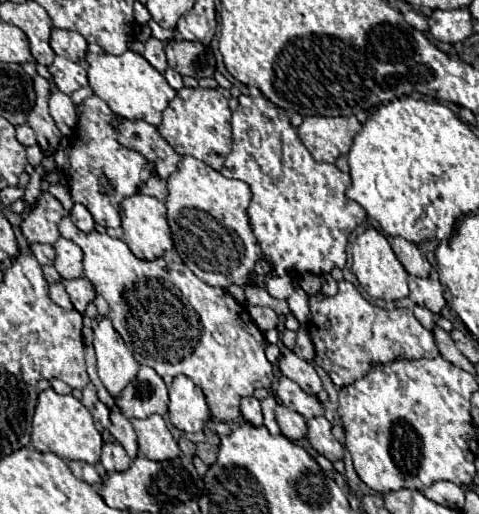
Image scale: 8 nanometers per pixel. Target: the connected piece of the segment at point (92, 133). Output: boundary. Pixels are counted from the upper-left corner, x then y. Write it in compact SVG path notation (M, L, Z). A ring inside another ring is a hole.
M89 96L83 100L83 110L79 112L77 130L73 136L73 146L69 152L69 192L73 202L83 204L93 220L105 228L119 228L121 216L119 206L123 198L141 190L141 186L155 172L153 164L139 152L125 148L117 142L117 132L113 122L117 120L115 112L99 96Z

